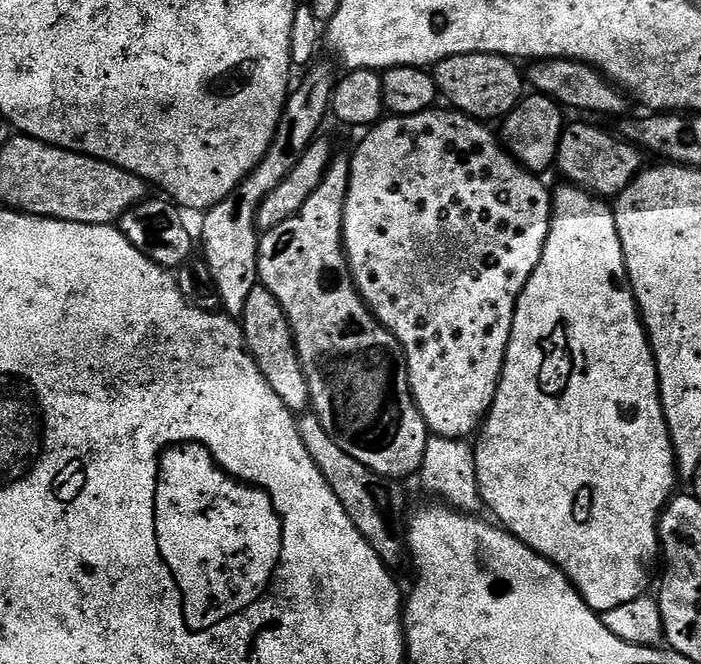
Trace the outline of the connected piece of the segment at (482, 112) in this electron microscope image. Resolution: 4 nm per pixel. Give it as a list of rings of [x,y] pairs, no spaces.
[[[471,52],[461,56],[451,56],[445,60],[439,60],[434,66],[436,78],[436,90],[441,97],[449,100],[451,107],[455,111],[463,112],[465,116],[470,116],[474,120],[481,122],[499,121],[501,118],[513,112],[517,104],[520,103],[526,92],[526,76],[523,71],[516,69],[517,61],[507,56],[490,54],[489,52]]]

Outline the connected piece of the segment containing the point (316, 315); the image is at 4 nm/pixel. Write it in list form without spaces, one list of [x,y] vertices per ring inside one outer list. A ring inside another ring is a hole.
[[[333,155],[318,190],[306,198],[306,206],[286,218],[282,226],[274,226],[274,230],[261,235],[258,280],[270,290],[270,294],[274,294],[274,298],[278,298],[282,310],[286,310],[286,318],[296,339],[298,358],[310,386],[310,408],[322,426],[326,426],[326,434],[330,434],[330,438],[334,438],[350,458],[358,458],[362,466],[388,480],[400,482],[405,479],[403,476],[415,477],[419,473],[430,433],[416,399],[412,397],[404,347],[364,303],[348,271],[348,256],[344,253],[344,203],[351,177],[351,159],[347,155]]]

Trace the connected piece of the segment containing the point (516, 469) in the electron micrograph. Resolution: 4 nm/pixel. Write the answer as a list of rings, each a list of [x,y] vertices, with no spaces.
[[[563,186],[564,188],[555,189],[552,198],[552,225],[550,226],[550,234],[546,238],[546,246],[542,250],[542,258],[538,262],[538,266],[534,266],[534,274],[530,274],[530,282],[526,282],[526,286],[522,290],[522,294],[518,298],[518,306],[514,310],[514,326],[510,330],[510,342],[506,350],[506,358],[502,366],[502,374],[500,375],[500,385],[494,394],[494,402],[492,409],[482,421],[482,427],[479,429],[478,437],[480,441],[475,441],[474,451],[476,454],[476,481],[480,487],[480,498],[485,509],[489,508],[493,512],[491,515],[498,521],[500,527],[504,528],[514,538],[518,538],[526,546],[530,546],[530,550],[534,550],[538,554],[542,554],[542,558],[546,558],[555,564],[568,575],[568,580],[580,592],[580,597],[583,598],[593,612],[603,614],[614,610],[618,606],[626,606],[626,602],[634,602],[638,597],[645,595],[649,591],[648,583],[652,580],[652,563],[657,563],[658,557],[661,555],[662,549],[660,546],[660,513],[668,507],[668,501],[672,499],[677,491],[676,480],[678,481],[678,465],[676,462],[676,451],[672,448],[672,439],[668,433],[668,423],[664,417],[664,407],[660,401],[660,383],[658,382],[658,370],[656,369],[656,359],[652,353],[652,343],[648,340],[648,334],[644,330],[644,322],[640,318],[640,310],[636,306],[636,299],[632,293],[632,287],[628,281],[628,271],[626,270],[626,262],[622,254],[622,242],[618,238],[618,226],[616,225],[616,214],[611,207],[608,208],[601,197],[575,186]]]

